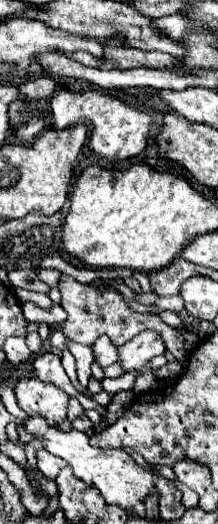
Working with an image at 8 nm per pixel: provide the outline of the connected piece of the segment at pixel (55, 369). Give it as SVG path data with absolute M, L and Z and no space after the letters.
M43 353L37 355L31 363L31 371L35 373L35 377L43 383L51 383L57 385L59 389L63 389L65 393L69 393L69 397L74 397L79 400L85 410L96 409L100 415L105 415L106 410L99 404L87 399L86 396L79 391L75 391L73 383L69 381L63 365L61 365L61 357L57 357L55 353Z

